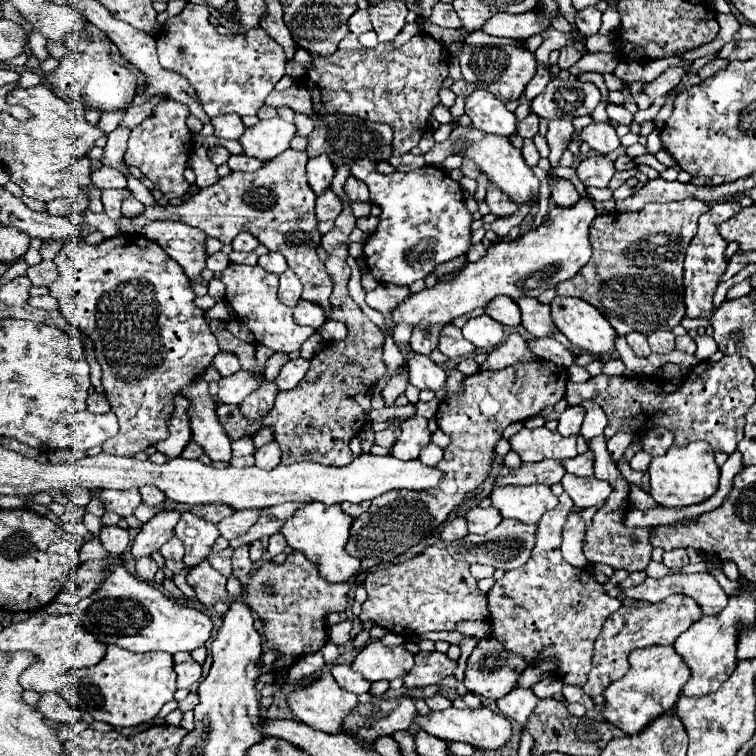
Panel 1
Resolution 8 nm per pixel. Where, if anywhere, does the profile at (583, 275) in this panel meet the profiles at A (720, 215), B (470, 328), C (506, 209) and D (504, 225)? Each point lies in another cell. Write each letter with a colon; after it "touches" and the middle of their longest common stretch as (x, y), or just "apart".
A: touches (684, 258)
B: apart
C: apart
D: apart

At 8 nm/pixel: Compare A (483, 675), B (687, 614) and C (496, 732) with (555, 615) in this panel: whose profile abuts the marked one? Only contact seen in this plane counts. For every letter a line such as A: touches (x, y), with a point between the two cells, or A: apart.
A: touches (508, 651)
B: touches (594, 644)
C: apart

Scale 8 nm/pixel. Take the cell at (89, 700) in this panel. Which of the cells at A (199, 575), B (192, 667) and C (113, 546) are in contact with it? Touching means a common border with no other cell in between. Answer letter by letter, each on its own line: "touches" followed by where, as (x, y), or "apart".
A: apart
B: touches (174, 672)
C: apart

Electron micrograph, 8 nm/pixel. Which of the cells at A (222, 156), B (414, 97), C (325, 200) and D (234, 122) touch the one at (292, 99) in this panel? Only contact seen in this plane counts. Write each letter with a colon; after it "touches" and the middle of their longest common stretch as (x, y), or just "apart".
A: apart
B: touches (309, 94)
C: apart
D: apart

